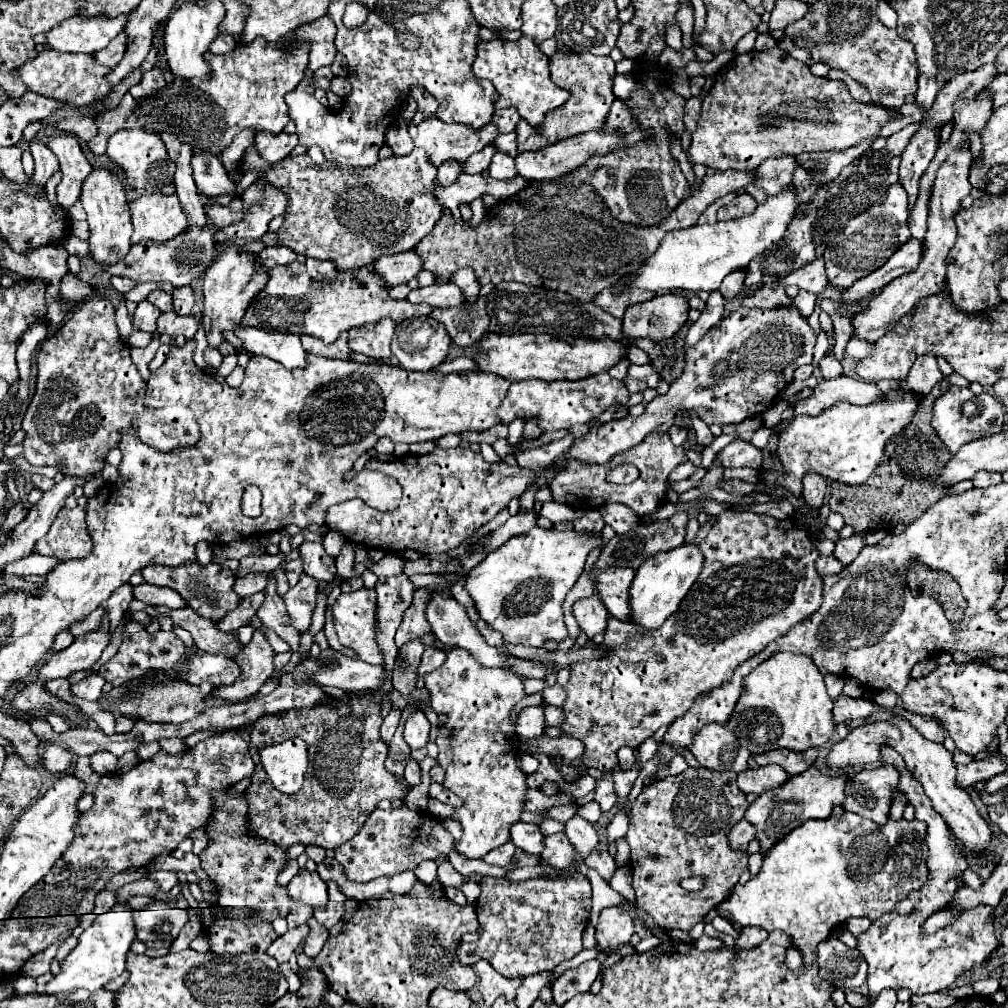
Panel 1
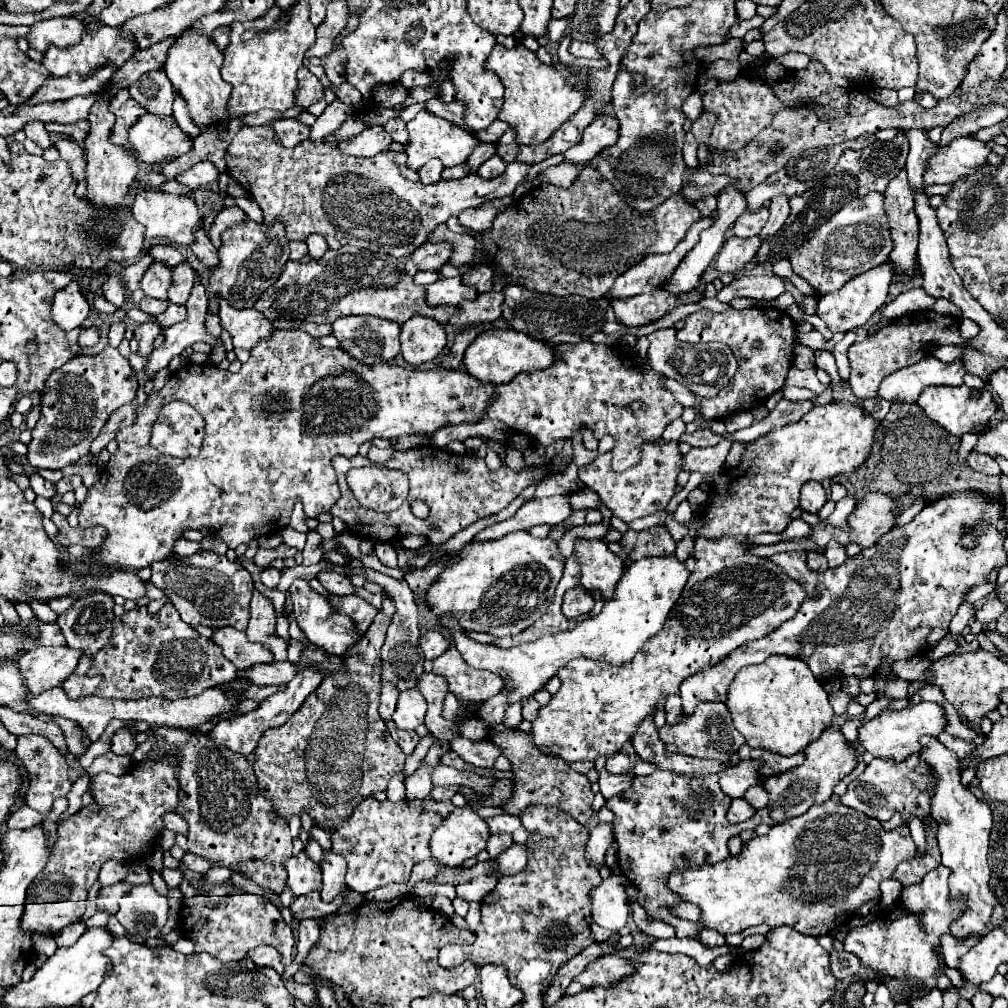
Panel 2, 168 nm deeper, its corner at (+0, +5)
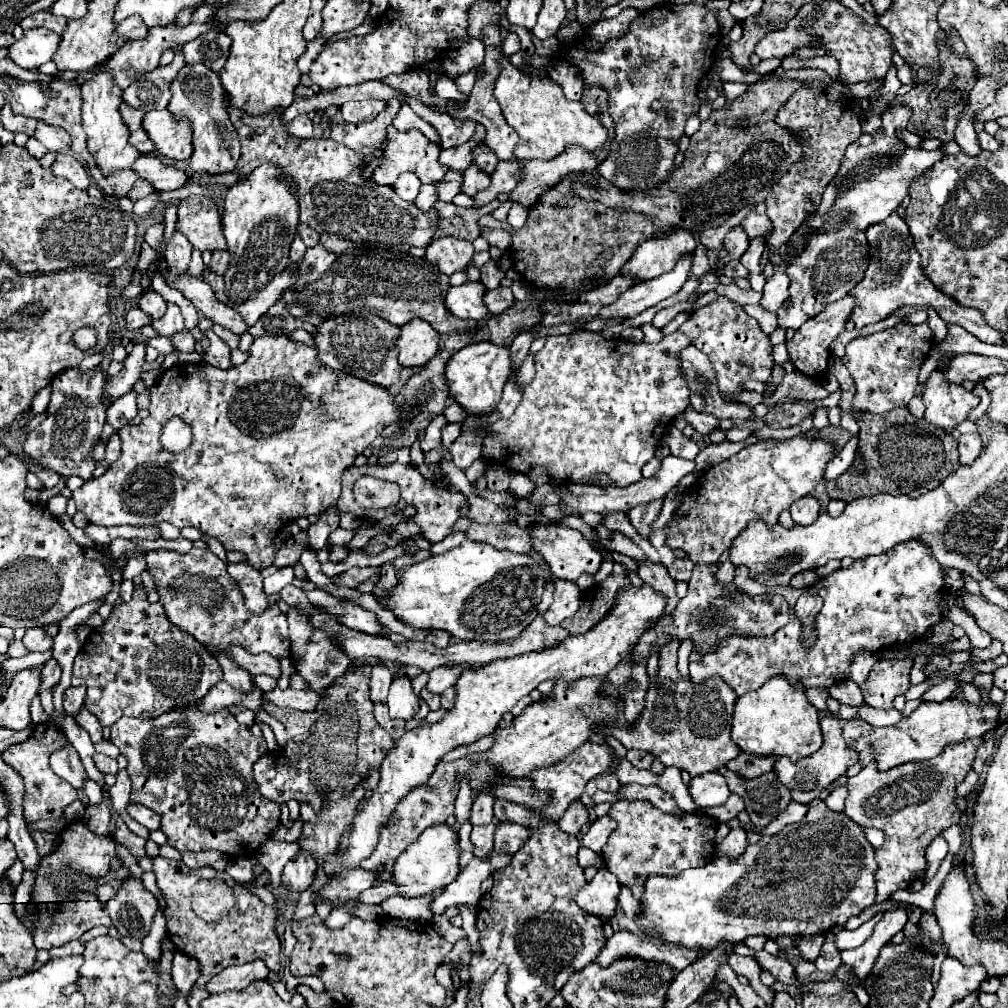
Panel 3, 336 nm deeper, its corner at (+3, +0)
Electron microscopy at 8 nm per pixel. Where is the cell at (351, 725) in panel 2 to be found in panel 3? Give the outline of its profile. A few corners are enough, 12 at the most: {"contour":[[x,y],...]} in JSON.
{"contour":[[368,664],[314,712],[262,702],[290,740],[254,764],[264,798],[320,810],[380,768]]}

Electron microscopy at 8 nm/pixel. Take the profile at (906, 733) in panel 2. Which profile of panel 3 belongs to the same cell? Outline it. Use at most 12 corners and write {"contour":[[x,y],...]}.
{"contour":[[922,702],[910,718],[844,724],[862,766],[930,760],[1002,722],[996,704]]}

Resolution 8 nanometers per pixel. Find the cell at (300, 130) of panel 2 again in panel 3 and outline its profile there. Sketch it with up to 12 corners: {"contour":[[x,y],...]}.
{"contour":[[308,114],[296,116],[288,132],[296,138],[312,138],[314,124]]}

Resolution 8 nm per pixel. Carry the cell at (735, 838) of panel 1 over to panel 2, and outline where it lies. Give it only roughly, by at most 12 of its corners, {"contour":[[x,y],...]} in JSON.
{"contour":[[733,799],[729,823],[743,823],[755,815],[745,799]]}

